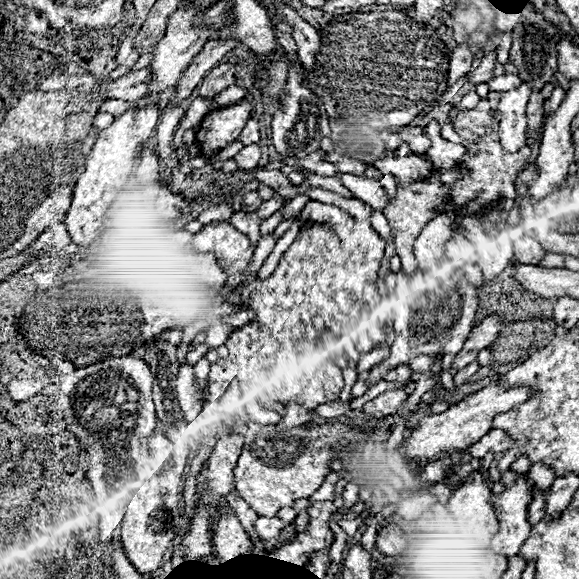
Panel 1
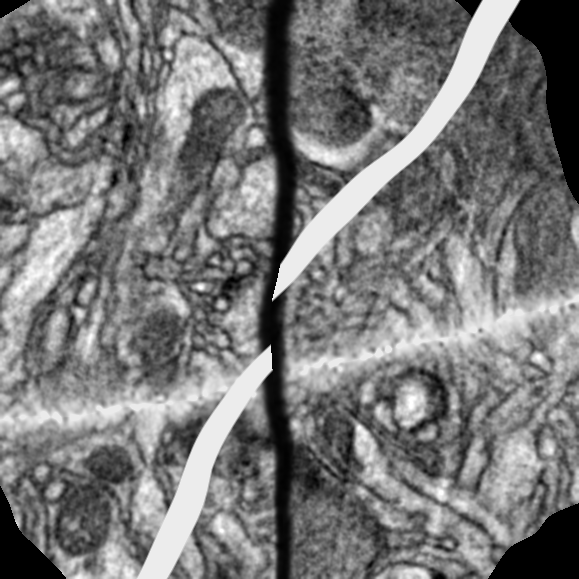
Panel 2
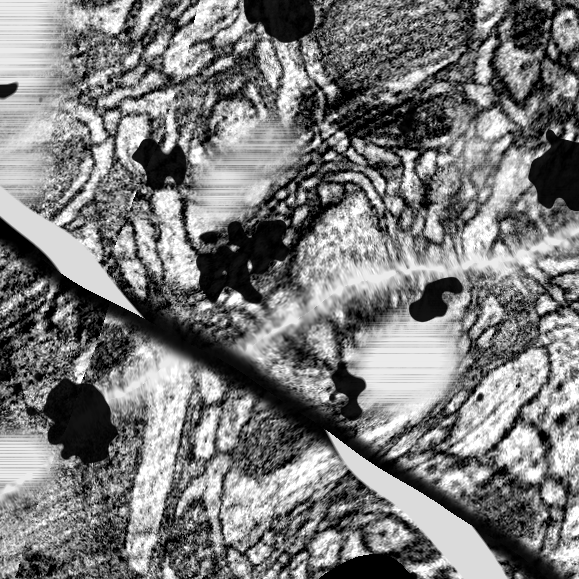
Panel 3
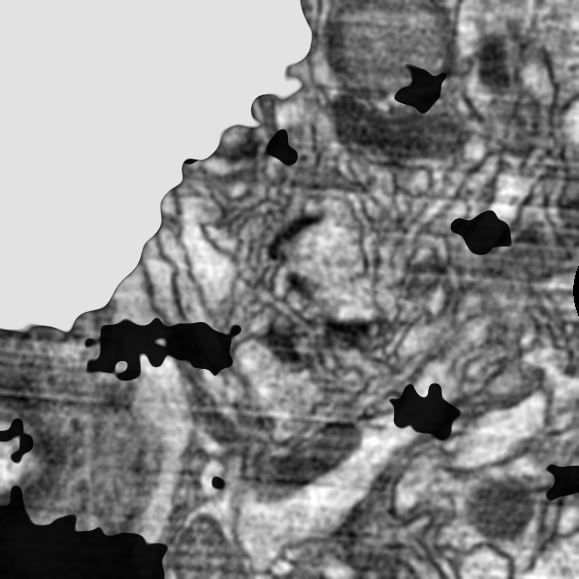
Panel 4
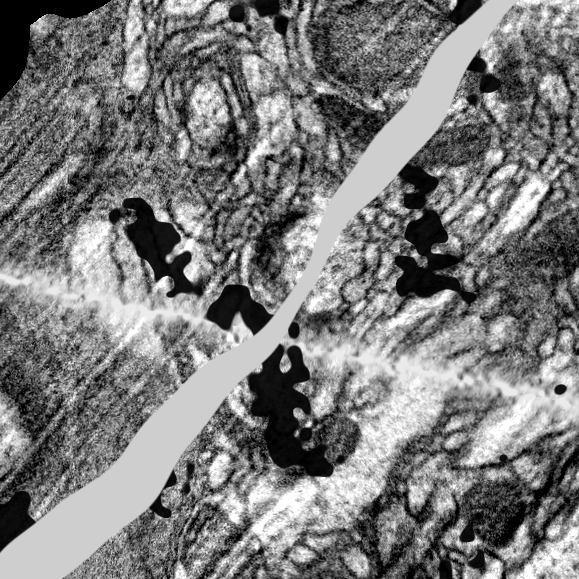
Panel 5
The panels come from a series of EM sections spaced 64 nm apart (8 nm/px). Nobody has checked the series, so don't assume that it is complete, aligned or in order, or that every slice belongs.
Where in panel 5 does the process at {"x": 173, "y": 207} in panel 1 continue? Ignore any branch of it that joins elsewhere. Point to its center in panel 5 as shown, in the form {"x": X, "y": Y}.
{"x": 198, "y": 221}

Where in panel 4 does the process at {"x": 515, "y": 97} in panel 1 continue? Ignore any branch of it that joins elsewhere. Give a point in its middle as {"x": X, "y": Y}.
{"x": 475, "y": 149}

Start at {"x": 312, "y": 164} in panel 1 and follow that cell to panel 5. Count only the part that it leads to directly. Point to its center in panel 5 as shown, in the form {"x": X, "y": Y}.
{"x": 310, "y": 118}

